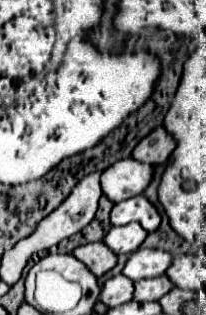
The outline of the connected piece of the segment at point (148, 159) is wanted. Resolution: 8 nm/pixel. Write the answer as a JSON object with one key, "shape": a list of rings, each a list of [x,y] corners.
{"shape":[[[157,127],[137,143],[137,147],[133,149],[133,159],[155,167],[163,165],[173,153],[173,149],[175,149],[175,139],[163,127]]]}

